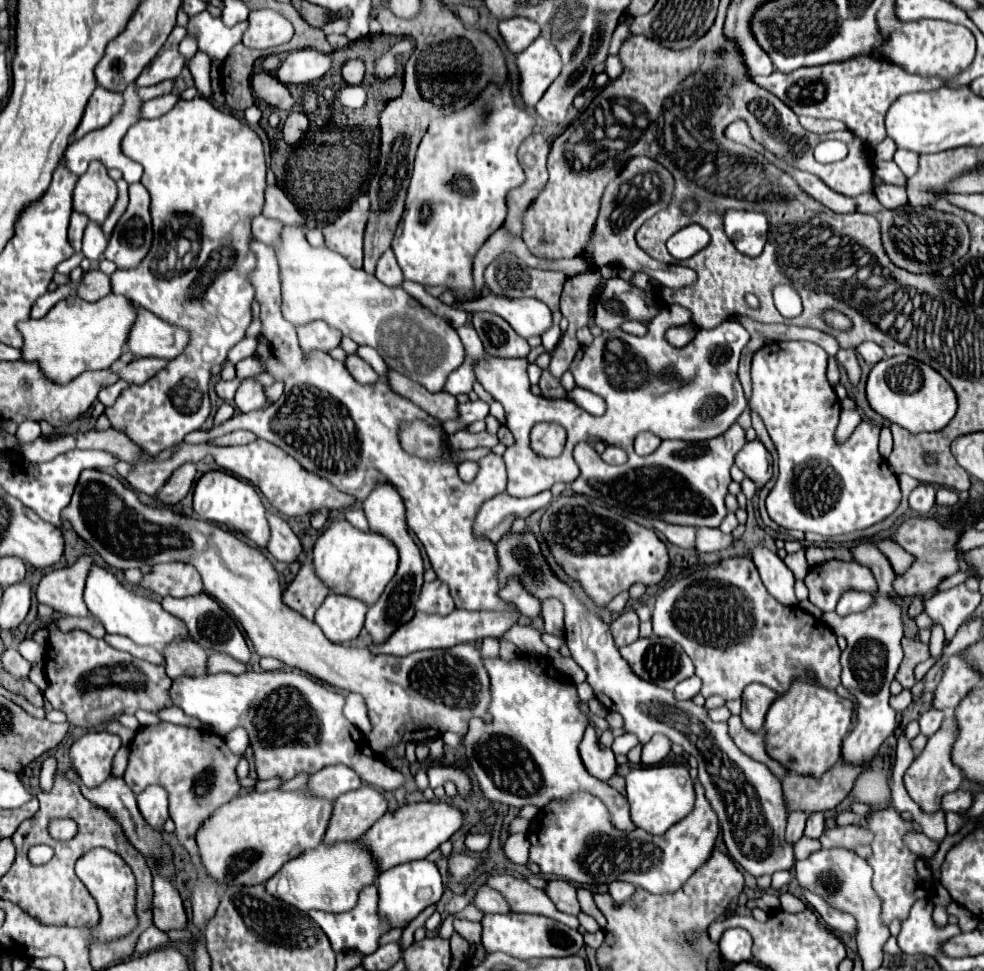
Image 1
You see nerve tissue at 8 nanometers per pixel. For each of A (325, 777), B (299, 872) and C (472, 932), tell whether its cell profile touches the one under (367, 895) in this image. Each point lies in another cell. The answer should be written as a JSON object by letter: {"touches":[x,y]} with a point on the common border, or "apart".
{"A":"apart","B":{"touches":[345,910]},"C":"apart"}

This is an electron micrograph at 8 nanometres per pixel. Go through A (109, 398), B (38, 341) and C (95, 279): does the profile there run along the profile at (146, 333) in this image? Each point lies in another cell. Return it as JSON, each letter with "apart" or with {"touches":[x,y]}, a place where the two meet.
{"A":"apart","B":{"touches":[130,327]},"C":"apart"}

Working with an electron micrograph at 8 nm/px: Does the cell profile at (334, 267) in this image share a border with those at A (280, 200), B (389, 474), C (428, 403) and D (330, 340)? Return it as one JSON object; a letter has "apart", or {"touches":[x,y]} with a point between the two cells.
{"A":{"touches":[295,225]},"B":{"touches":[280,289]},"C":{"touches":[396,370]},"D":{"touches":[323,321]}}

